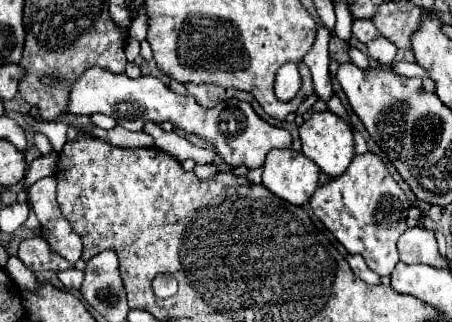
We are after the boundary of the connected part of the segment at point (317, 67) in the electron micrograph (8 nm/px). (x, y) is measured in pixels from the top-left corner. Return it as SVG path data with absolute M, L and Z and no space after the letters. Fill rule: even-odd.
M317 27L317 39L313 41L311 51L305 55L305 65L311 71L313 77L313 87L317 97L327 101L333 95L333 87L329 83L329 53L327 53L327 41L329 41L329 29L327 27Z

